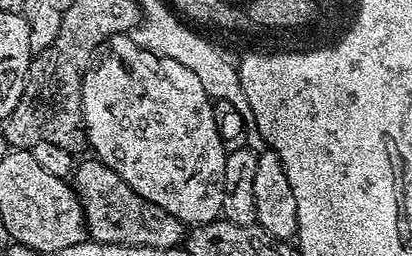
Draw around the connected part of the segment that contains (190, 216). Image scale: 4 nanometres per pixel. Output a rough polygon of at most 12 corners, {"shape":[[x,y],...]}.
{"shape":[[132,36],[83,79],[92,156],[186,227],[221,217],[195,71]]}

